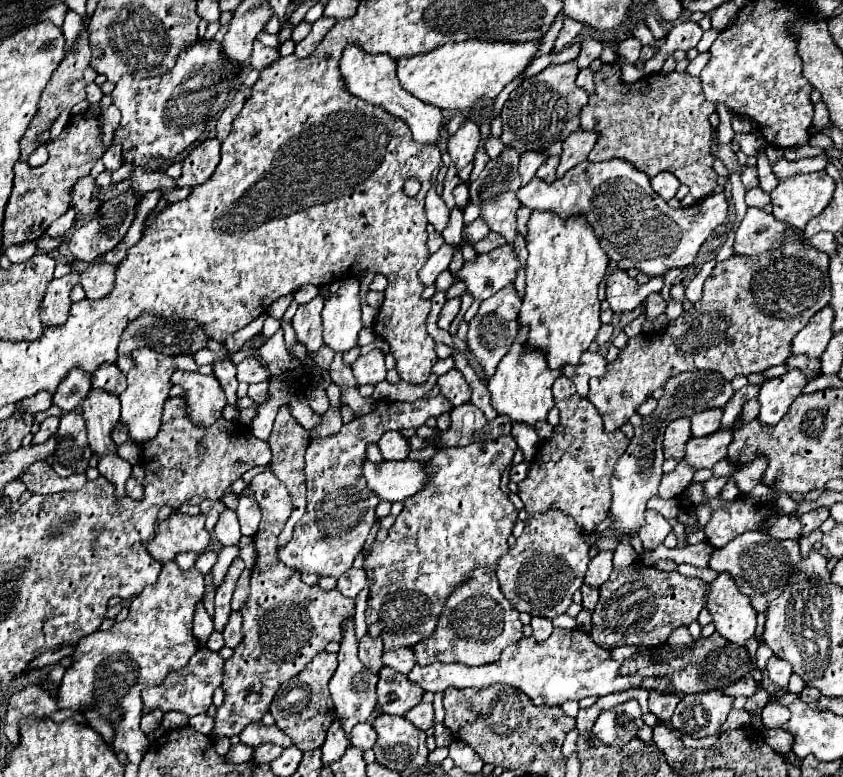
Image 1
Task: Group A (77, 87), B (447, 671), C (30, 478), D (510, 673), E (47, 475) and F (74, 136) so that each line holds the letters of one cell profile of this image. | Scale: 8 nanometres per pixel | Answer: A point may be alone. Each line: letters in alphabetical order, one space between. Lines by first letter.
A
B D
C E
F

